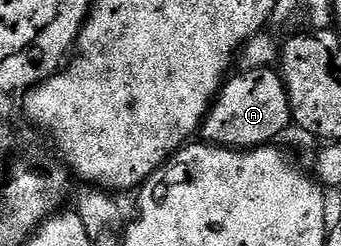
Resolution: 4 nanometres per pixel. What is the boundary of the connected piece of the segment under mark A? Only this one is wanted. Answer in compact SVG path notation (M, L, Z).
M260 68L250 72L238 71L237 76L230 75L222 84L220 92L217 93L217 99L213 101L209 112L199 129L200 135L208 143L215 144L223 148L239 148L248 150L269 146L274 143L273 140L285 127L290 127L293 119L293 111L289 105L289 95L285 89L285 82L281 78L280 71L273 68Z

